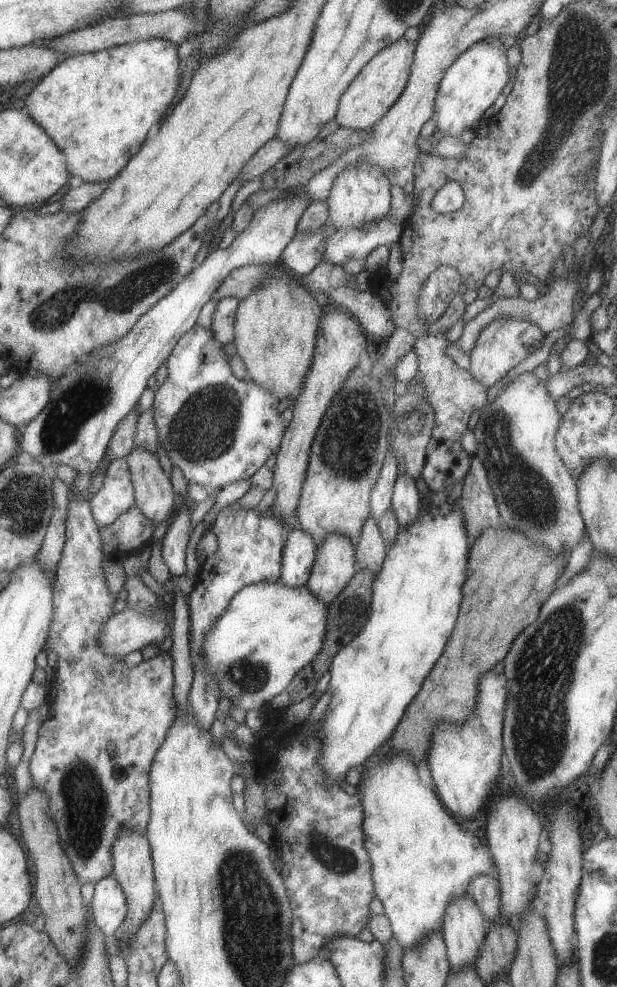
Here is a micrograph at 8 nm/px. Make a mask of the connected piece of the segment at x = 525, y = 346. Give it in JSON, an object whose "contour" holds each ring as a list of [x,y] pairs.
{"contour":[[[495,318],[479,332],[477,340],[469,353],[470,365],[468,371],[477,382],[489,389],[495,382],[502,379],[506,372],[517,366],[523,358],[535,352],[542,345],[544,332],[533,322],[519,318]]]}

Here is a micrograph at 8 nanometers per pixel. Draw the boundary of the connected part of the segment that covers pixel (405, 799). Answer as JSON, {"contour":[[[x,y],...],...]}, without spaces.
{"contour":[[[379,746],[379,748],[369,756],[369,760],[374,763],[374,766],[371,766],[372,771],[367,771],[365,777],[361,778],[361,780],[356,779],[354,781],[354,784],[357,787],[355,796],[359,798],[359,804],[361,804],[361,808],[363,808],[363,820],[361,822],[363,844],[367,851],[369,862],[371,863],[374,894],[382,904],[383,912],[387,917],[387,920],[390,922],[393,938],[397,940],[397,944],[399,944],[399,946],[403,948],[403,951],[405,951],[409,950],[409,948],[413,948],[415,944],[419,944],[419,942],[421,942],[423,938],[427,938],[431,932],[439,932],[439,930],[441,930],[441,920],[444,916],[445,908],[447,908],[453,900],[461,898],[465,892],[468,892],[471,878],[473,878],[475,874],[484,874],[487,871],[487,868],[492,866],[493,860],[491,860],[491,854],[487,844],[484,846],[479,840],[477,840],[477,838],[475,838],[475,836],[473,836],[473,834],[469,834],[469,831],[461,828],[460,824],[455,822],[457,819],[447,812],[447,808],[443,806],[436,792],[424,786],[419,781],[415,762],[409,758],[407,752],[385,754],[385,752],[381,752],[381,746]]]}

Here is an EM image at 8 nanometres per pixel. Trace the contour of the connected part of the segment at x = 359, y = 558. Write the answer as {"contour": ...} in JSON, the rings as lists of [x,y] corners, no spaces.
{"contour":[[[369,512],[367,520],[361,526],[357,542],[354,542],[356,564],[375,575],[381,568],[381,562],[385,558],[385,550],[385,542],[381,538],[376,520],[373,513]]]}

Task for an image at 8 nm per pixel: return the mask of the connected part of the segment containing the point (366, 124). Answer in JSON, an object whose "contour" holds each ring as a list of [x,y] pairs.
{"contour":[[[401,37],[393,44],[382,48],[353,77],[337,103],[335,122],[339,127],[351,130],[367,130],[372,127],[389,110],[389,107],[403,92],[413,62],[416,42]]]}

